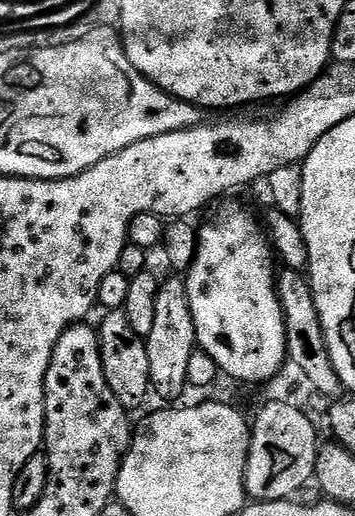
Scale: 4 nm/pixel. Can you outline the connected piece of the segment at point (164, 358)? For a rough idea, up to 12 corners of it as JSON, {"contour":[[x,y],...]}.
{"contour":[[185,278],[160,281],[148,336],[152,389],[189,388],[197,348]]}

